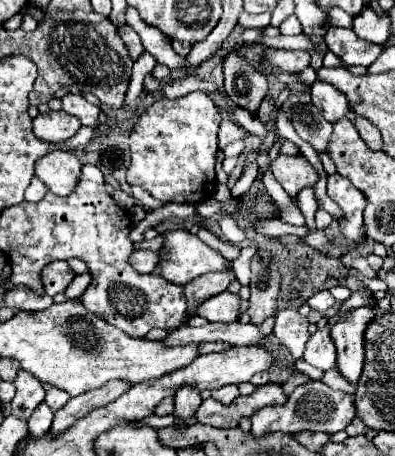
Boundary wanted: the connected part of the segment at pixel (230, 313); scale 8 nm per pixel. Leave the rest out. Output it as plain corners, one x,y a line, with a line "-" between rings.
220,292
218,296
206,298
194,308
196,316
206,318
208,322
234,322
240,316
240,298
238,294

